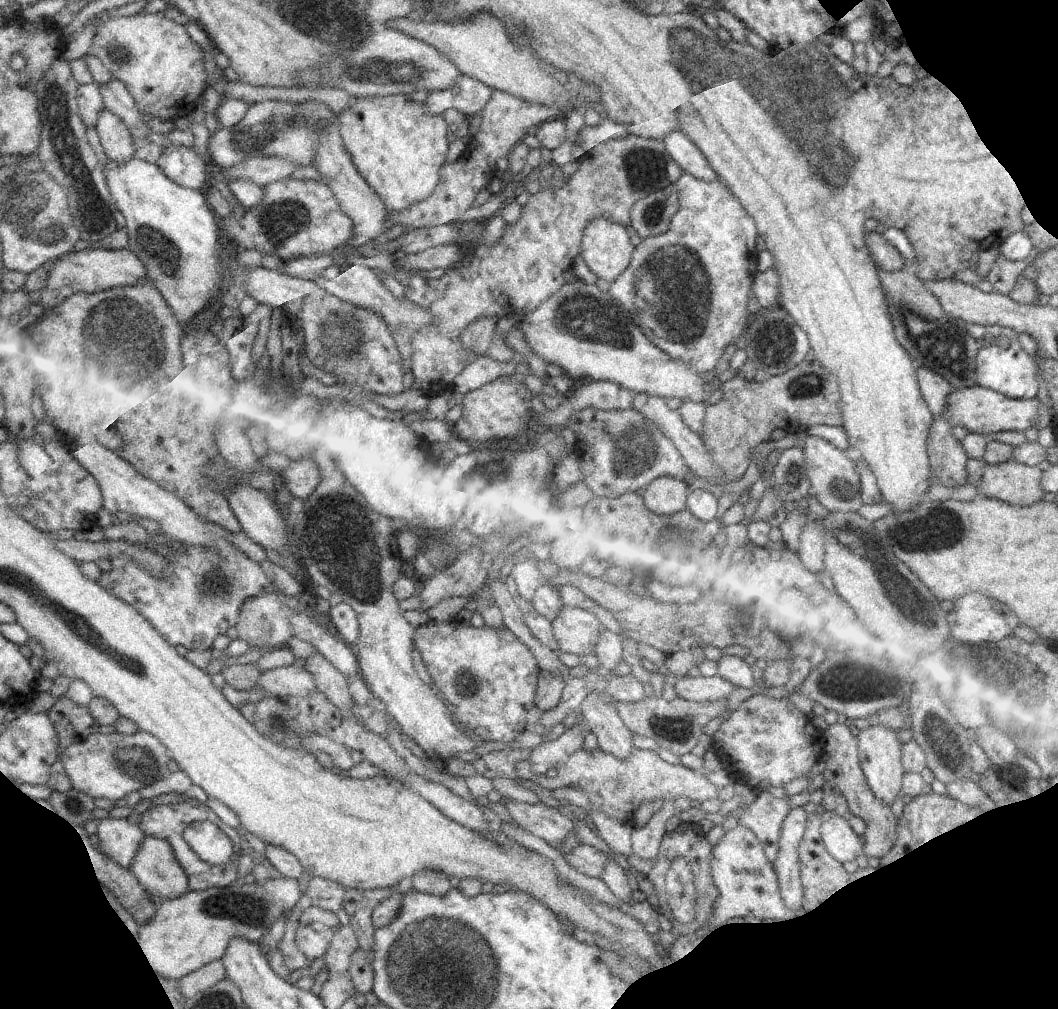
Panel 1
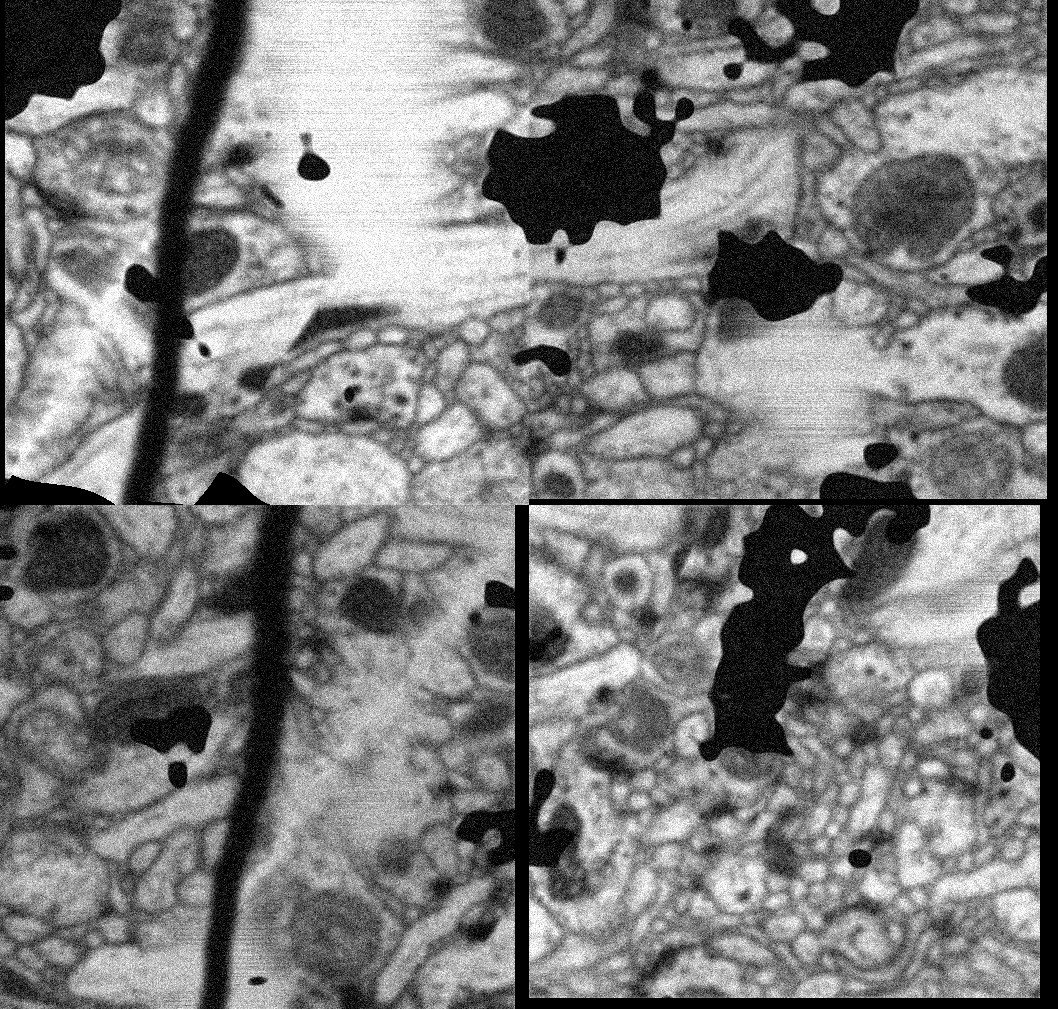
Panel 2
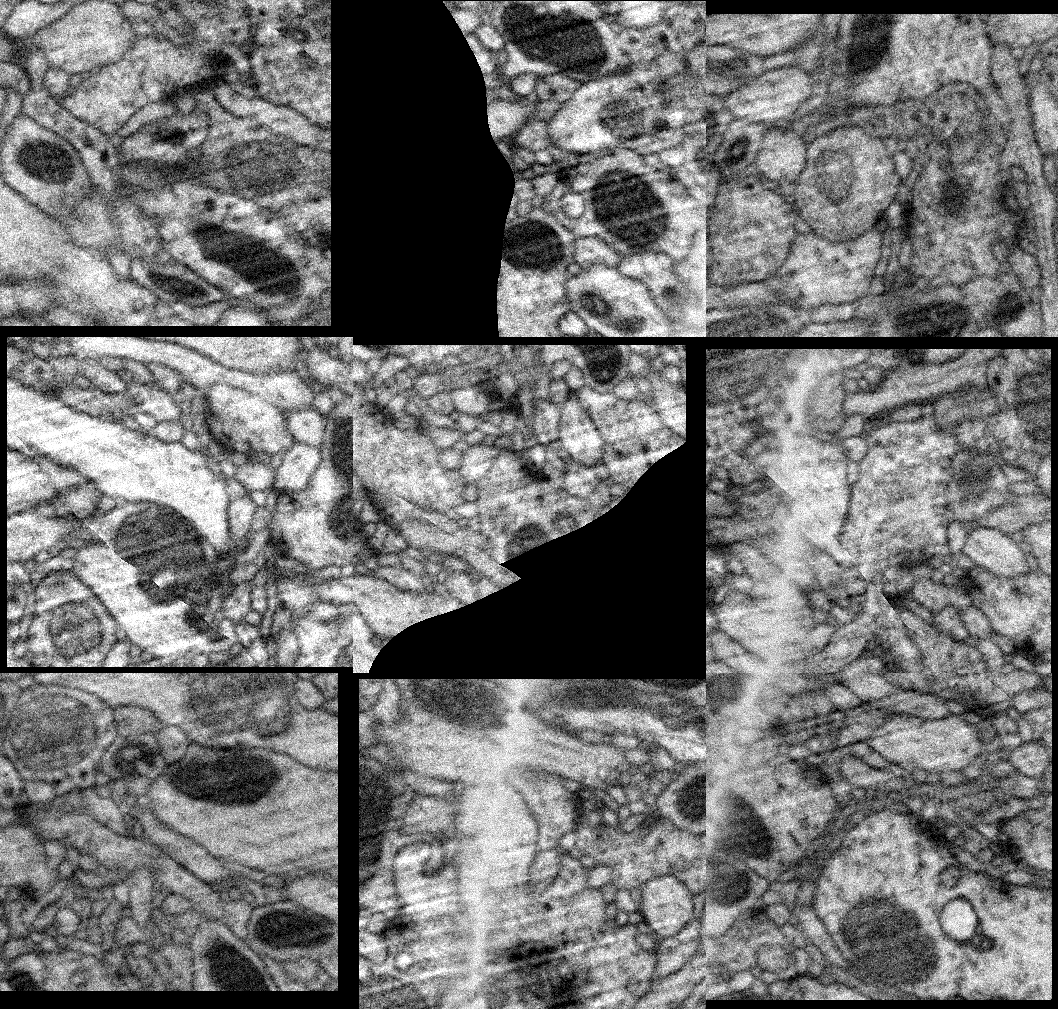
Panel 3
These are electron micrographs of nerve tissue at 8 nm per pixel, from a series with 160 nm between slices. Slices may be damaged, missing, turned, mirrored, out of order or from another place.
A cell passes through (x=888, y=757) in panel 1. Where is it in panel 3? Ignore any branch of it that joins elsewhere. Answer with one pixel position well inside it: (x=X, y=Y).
(x=581, y=439)

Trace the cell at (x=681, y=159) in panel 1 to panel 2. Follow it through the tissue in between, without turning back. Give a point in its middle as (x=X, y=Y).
(x=401, y=555)

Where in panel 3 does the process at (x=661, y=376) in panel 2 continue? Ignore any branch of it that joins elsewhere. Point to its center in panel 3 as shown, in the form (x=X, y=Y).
(x=653, y=268)

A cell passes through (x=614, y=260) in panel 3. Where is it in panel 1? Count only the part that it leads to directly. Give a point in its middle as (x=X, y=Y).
(x=121, y=839)

